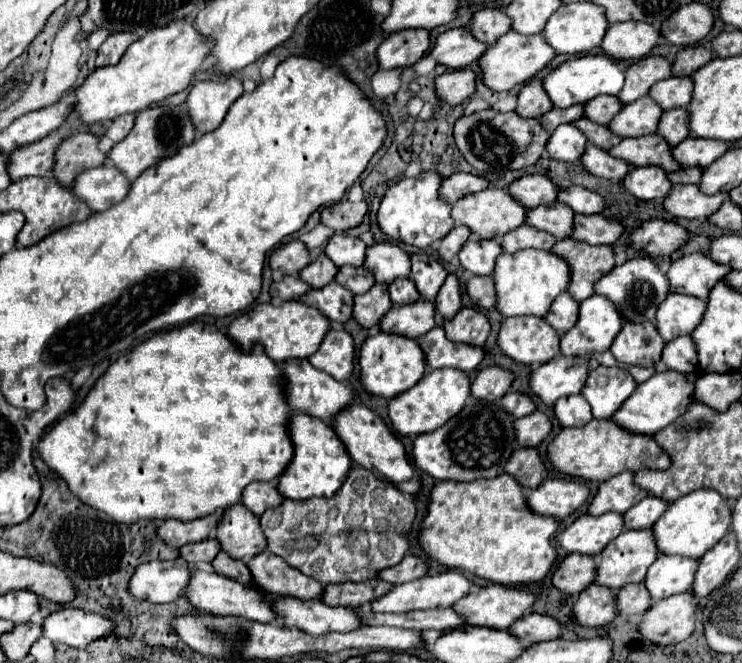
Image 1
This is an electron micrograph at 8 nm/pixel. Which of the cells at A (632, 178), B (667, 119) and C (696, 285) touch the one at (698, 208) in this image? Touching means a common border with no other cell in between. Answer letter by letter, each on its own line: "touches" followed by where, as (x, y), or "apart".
A: touches (667, 193)
B: apart
C: apart

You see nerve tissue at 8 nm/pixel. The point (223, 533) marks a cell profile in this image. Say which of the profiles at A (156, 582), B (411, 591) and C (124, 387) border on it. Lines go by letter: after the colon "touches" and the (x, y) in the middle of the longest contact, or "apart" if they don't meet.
A: apart
B: apart
C: touches (229, 505)

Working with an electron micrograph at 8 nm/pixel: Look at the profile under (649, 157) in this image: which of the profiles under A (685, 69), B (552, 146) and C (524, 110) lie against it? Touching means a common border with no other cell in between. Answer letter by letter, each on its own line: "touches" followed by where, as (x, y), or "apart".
A: apart
B: apart
C: apart

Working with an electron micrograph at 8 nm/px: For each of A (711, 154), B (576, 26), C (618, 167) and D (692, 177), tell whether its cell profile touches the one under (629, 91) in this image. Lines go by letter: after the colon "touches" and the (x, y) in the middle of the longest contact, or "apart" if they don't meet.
A: apart
B: apart
C: apart
D: apart

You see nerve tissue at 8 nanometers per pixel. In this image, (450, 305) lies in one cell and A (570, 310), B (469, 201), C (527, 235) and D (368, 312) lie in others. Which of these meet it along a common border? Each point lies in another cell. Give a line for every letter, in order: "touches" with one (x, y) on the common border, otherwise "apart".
A: apart
B: apart
C: apart
D: apart

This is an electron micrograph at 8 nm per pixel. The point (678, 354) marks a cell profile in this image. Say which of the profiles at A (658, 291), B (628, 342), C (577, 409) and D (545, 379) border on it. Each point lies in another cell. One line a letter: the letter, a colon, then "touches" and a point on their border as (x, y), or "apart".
A: apart
B: touches (660, 355)
C: apart
D: apart

